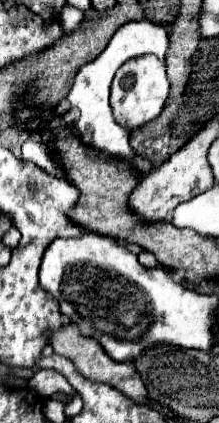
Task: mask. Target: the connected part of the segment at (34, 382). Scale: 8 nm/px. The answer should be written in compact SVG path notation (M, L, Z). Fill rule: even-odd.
M39 369L39 371L29 379L29 389L37 391L43 399L49 399L49 397L51 397L53 393L57 393L57 391L63 391L63 393L69 393L69 395L75 393L73 387L69 385L69 381L67 381L61 373L53 371L53 369Z

